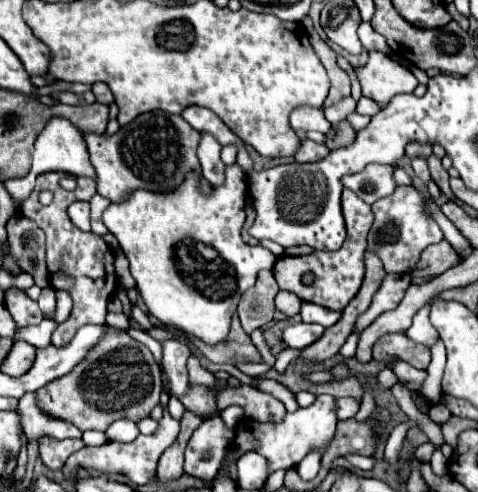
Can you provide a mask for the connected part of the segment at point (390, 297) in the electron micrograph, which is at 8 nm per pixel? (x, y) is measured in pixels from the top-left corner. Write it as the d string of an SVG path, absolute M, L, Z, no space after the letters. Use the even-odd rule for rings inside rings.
M405 273L401 278L400 280L396 280L390 274L386 274L382 281L382 286L380 286L378 292L374 295L372 306L358 318L354 330L364 330L374 321L374 318L378 314L382 314L398 306L409 284L411 284L409 274Z

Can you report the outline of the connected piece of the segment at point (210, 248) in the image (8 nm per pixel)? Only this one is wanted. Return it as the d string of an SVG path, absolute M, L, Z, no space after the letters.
M232 164L226 168L226 180L222 186L214 188L210 196L202 196L200 190L198 190L198 176L196 174L188 174L188 180L182 182L182 186L178 190L174 190L174 194L150 194L148 190L136 190L134 194L130 194L130 198L126 198L126 202L122 202L122 206L112 206L104 212L104 224L106 228L118 238L120 242L120 248L124 250L128 262L130 262L130 272L136 280L136 290L140 292L140 296L144 298L144 304L148 304L148 312L158 318L162 324L168 324L168 326L178 326L182 328L186 334L202 340L206 346L218 346L218 344L226 344L228 342L228 330L230 330L230 320L232 320L232 314L236 312L236 306L238 306L238 300L240 300L240 294L244 290L248 290L250 286L254 286L256 282L256 274L258 270L262 268L272 268L274 262L276 262L276 256L270 252L270 250L264 250L262 246L250 246L242 240L242 224L246 220L246 212L244 212L244 206L246 206L246 194L248 192L248 180L246 180L246 174L242 174L242 170L238 168L238 164Z

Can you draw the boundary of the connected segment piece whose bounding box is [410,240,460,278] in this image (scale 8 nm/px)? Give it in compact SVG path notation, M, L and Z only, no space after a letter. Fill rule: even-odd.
M438 242L438 244L432 244L428 246L424 252L422 252L422 258L420 258L420 264L410 272L412 276L416 278L428 278L428 276L438 276L442 272L446 272L448 268L456 266L460 262L456 250L446 242Z

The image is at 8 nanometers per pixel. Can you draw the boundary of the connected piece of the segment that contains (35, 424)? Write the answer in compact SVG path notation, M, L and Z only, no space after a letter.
M24 394L20 398L18 412L22 414L22 428L24 428L24 434L26 434L28 442L30 440L40 440L44 436L52 436L56 440L80 438L82 436L82 432L72 422L54 418L48 412L44 412L38 406L36 394Z

